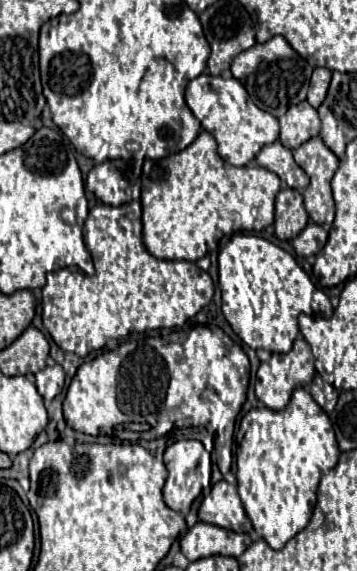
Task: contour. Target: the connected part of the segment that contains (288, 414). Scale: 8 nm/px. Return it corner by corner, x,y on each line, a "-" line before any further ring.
297,388
291,402
279,412
251,408
241,418
235,442
239,498
255,532
271,548
279,550
309,524
319,480
339,460
331,420
305,388

